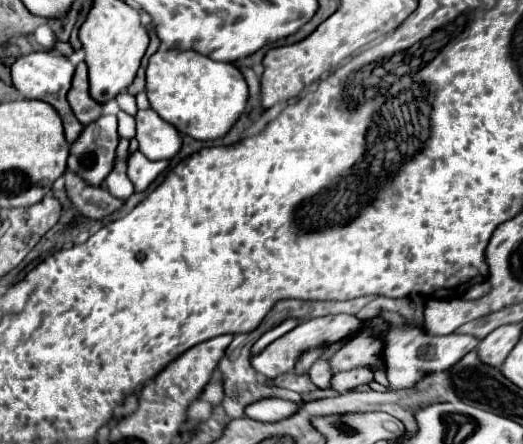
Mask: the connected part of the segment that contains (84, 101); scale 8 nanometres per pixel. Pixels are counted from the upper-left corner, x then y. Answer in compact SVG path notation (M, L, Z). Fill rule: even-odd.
M79 63L77 71L75 71L75 79L71 85L71 91L67 95L67 101L75 113L75 117L83 123L89 125L95 119L101 117L103 105L97 103L95 99L91 99L89 93L89 75L87 75L87 63Z

